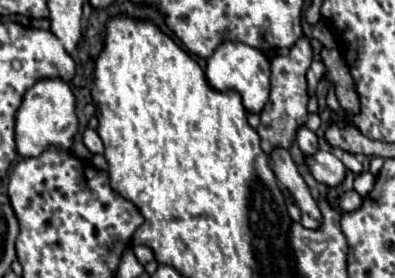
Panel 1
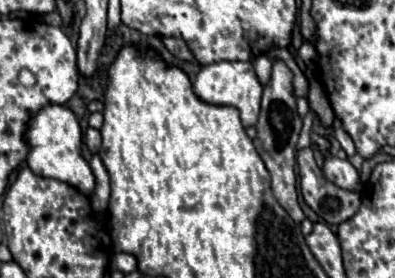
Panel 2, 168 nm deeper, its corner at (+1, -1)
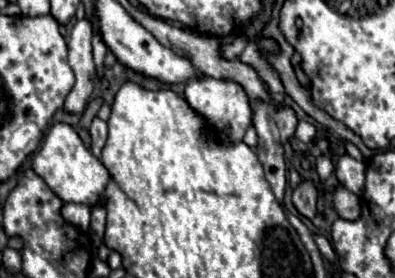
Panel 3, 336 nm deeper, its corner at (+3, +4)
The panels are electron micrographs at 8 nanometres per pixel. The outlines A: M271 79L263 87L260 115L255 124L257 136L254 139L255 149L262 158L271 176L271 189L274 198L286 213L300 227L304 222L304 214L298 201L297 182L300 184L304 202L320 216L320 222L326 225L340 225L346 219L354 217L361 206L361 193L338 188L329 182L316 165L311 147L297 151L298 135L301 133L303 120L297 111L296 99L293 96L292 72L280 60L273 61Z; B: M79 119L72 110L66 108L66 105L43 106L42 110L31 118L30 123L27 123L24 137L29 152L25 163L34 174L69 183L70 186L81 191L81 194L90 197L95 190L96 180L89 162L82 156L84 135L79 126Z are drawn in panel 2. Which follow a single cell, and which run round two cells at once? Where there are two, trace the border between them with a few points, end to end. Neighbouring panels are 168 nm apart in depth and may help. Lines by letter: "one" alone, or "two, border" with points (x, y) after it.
A: two, border (297, 151), (295, 169), (298, 181)
B: one

